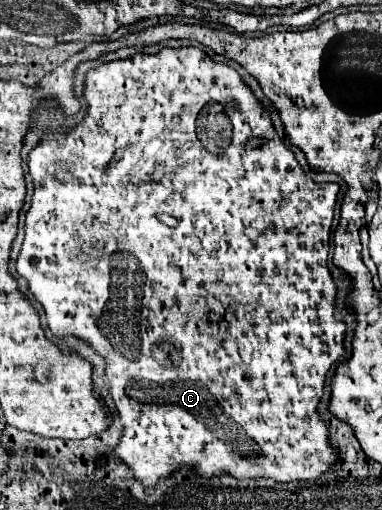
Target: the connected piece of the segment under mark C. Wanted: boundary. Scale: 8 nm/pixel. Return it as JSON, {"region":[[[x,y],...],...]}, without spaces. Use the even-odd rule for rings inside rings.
{"region":[[[196,46],[162,48],[158,54],[134,54],[132,58],[104,62],[86,72],[80,100],[88,106],[84,120],[66,132],[48,126],[38,146],[28,152],[28,172],[32,176],[34,194],[26,212],[24,242],[16,258],[16,270],[28,280],[30,292],[42,304],[46,326],[56,336],[74,336],[90,344],[94,352],[106,360],[104,382],[124,426],[122,438],[118,446],[112,448],[112,454],[126,462],[146,488],[154,488],[178,468],[192,468],[196,476],[202,478],[222,474],[244,474],[246,478],[246,474],[250,474],[250,478],[272,478],[276,482],[316,480],[330,472],[340,454],[338,448],[330,444],[328,424],[322,420],[318,408],[324,394],[326,372],[344,356],[346,322],[334,314],[338,290],[327,266],[332,218],[340,186],[334,182],[312,182],[300,168],[292,150],[280,140],[272,126],[270,112],[242,76],[228,64],[210,60],[210,56]],[[154,214],[168,214],[176,224],[166,224],[164,216]]]}

